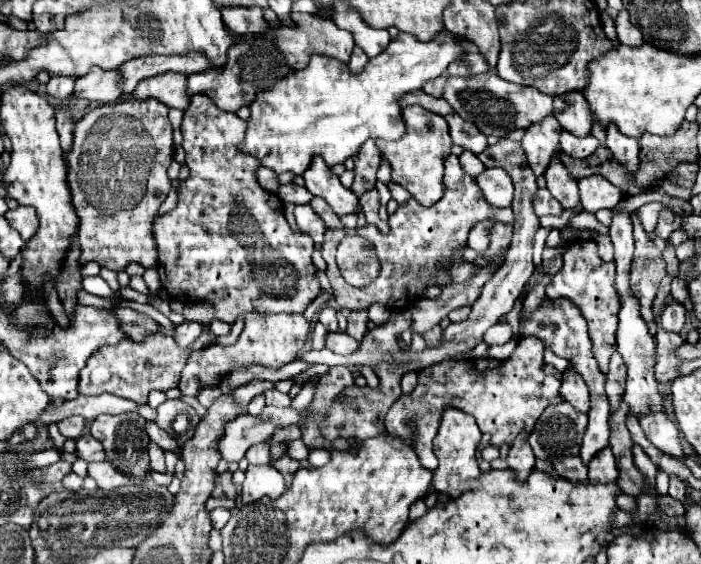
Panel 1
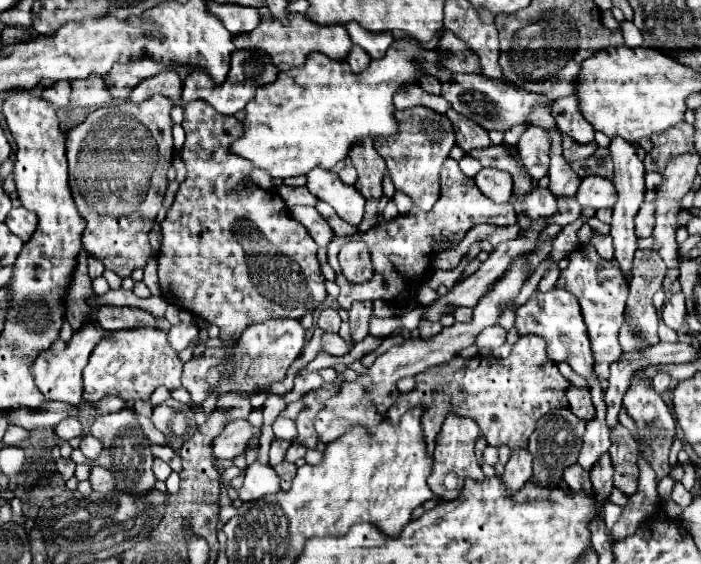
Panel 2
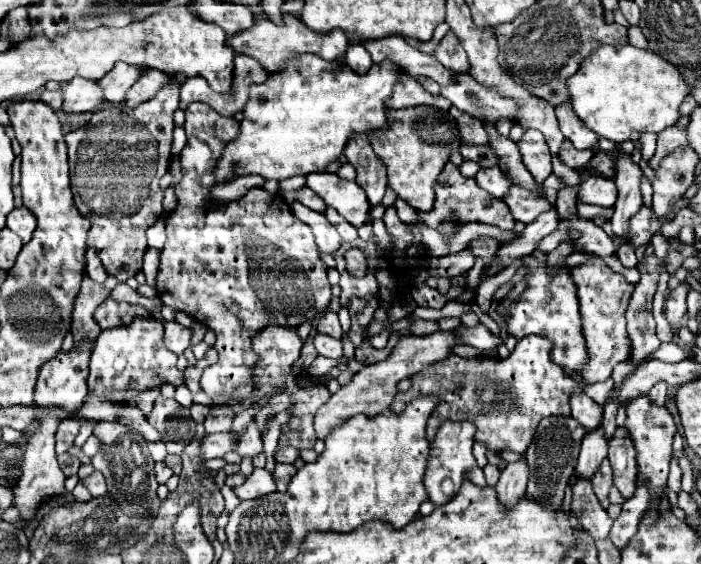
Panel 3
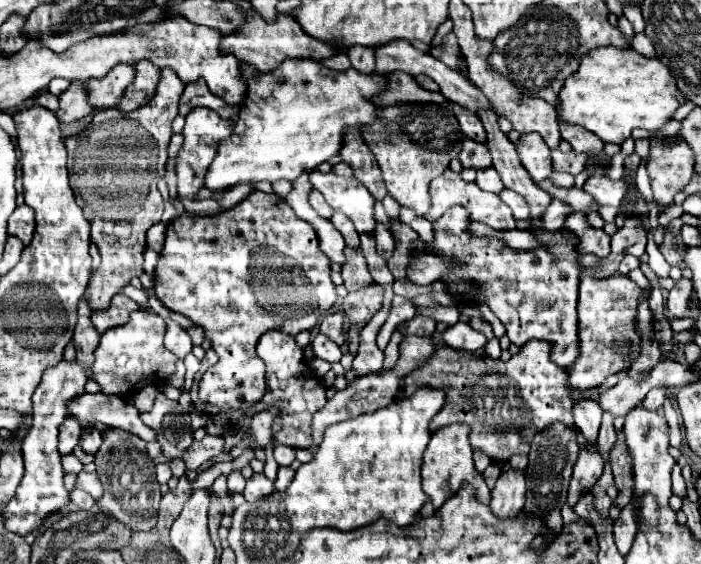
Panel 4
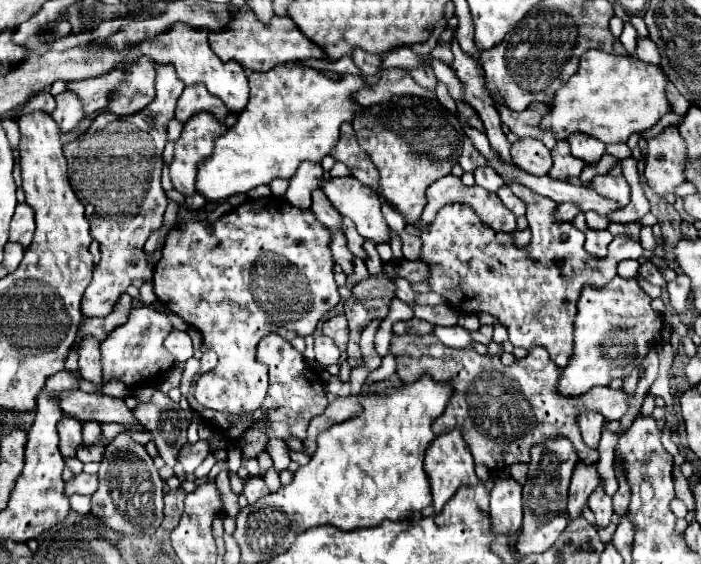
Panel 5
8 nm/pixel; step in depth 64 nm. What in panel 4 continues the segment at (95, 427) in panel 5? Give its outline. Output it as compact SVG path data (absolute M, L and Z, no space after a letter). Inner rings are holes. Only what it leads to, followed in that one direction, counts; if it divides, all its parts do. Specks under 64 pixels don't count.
M96 428L92 432L88 432L88 434L84 434L82 442L80 442L80 446L82 446L82 450L86 454L96 454L98 448L100 448L100 444L102 444L102 434Z

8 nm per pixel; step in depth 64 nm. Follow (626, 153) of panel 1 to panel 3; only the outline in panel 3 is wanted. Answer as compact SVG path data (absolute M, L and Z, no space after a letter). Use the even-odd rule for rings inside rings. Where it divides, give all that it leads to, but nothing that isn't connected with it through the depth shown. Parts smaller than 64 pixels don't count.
M618 148L614 150L614 160L616 160L614 182L618 188L618 200L614 204L612 230L614 230L614 236L622 240L624 232L628 232L628 220L642 208L640 180L644 172L638 164L632 162L630 154L622 154ZM624 240L624 244L618 246L618 250L616 250L616 258L622 262L624 268L634 268L634 266L636 266L634 248L632 248L632 244L628 244L628 240Z

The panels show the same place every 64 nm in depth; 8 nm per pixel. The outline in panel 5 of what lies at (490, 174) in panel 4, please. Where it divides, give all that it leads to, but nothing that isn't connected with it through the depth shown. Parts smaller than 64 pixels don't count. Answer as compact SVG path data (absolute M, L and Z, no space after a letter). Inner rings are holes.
M476 168L474 176L476 176L476 184L488 192L496 192L500 186L504 186L504 180L500 180L500 176L492 172L492 168Z

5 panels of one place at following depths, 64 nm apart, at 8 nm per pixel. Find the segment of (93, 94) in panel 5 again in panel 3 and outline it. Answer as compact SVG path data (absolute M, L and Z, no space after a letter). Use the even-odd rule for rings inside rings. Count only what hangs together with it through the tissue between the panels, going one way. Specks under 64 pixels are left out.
M116 62L114 68L98 82L104 90L104 100L112 102L112 104L120 104L124 102L124 96L128 92L128 88L132 88L132 84L146 72L146 66L128 66L124 62Z

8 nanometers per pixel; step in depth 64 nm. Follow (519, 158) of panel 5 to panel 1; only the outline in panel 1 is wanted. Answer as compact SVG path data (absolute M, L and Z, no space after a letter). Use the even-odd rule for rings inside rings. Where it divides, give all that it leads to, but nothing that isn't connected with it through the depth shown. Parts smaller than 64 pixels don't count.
M546 116L540 124L532 124L532 128L526 128L522 148L536 176L542 176L546 172L552 154L558 148L560 132L562 132L560 122L554 116Z

